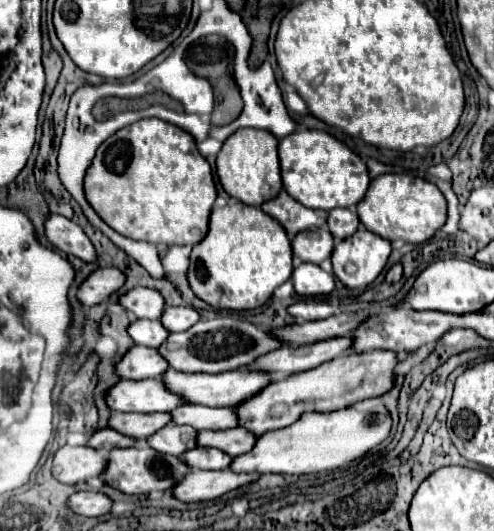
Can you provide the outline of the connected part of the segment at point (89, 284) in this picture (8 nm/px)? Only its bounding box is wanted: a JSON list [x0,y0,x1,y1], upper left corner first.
[77,267,125,309]

